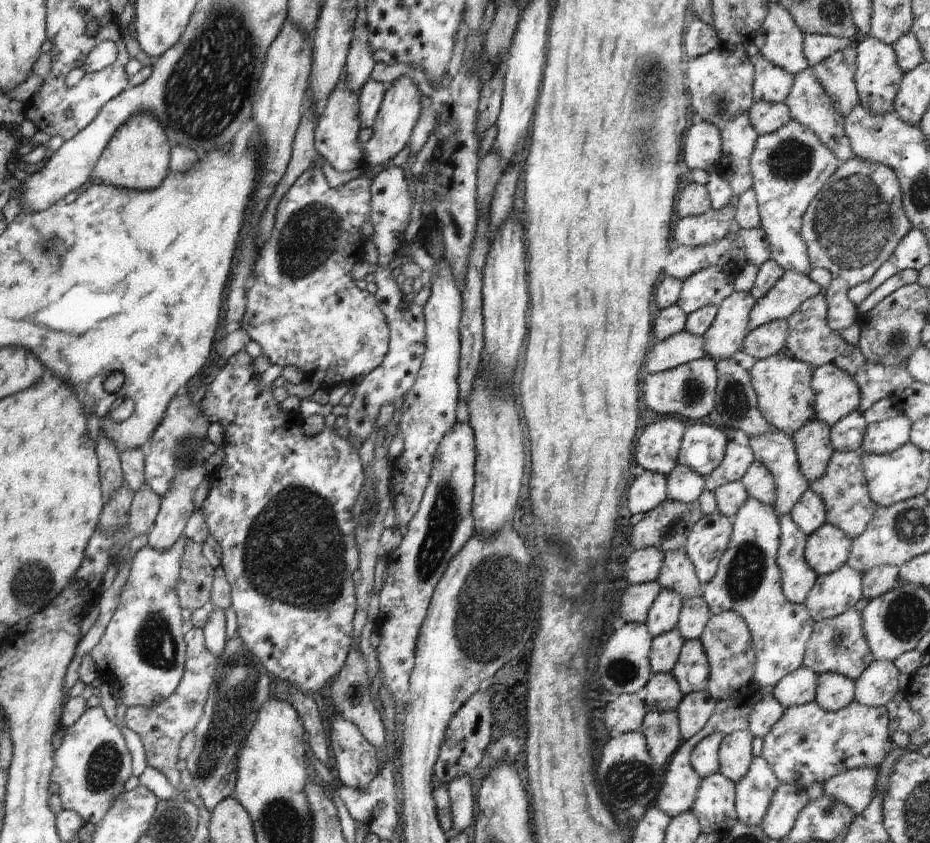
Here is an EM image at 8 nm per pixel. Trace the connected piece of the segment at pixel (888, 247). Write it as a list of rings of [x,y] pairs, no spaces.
[[[856,157],[845,160],[828,178],[804,213],[800,236],[812,268],[826,268],[831,274],[825,299],[828,326],[832,330],[844,330],[857,322],[860,312],[847,297],[848,291],[868,282],[912,229],[902,206],[902,189],[892,168]]]

